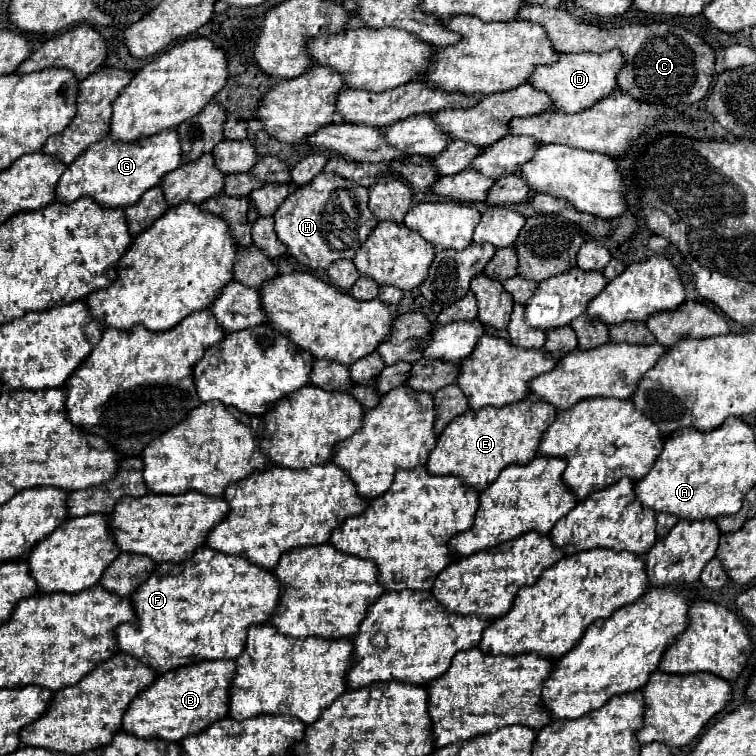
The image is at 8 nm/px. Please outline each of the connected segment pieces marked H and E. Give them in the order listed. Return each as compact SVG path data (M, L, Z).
M318 174L312 182L298 186L292 190L292 194L280 204L280 208L274 214L276 220L276 234L280 238L280 242L284 242L290 250L290 254L304 266L308 268L320 268L326 270L332 262L340 260L340 258L348 258L352 260L356 250L366 242L368 234L378 226L376 216L368 210L368 188L350 182L338 174Z
M526 398L522 402L504 406L504 408L482 408L480 412L468 410L466 414L462 414L460 418L456 418L454 422L450 422L450 426L442 432L442 436L438 438L436 448L432 450L430 458L428 458L428 472L436 474L436 476L458 476L464 478L464 482L476 490L484 490L488 488L498 474L510 466L510 464L528 464L536 454L538 454L538 444L542 434L548 430L548 426L554 422L556 418L556 408L548 402L542 400L534 400L534 398Z

